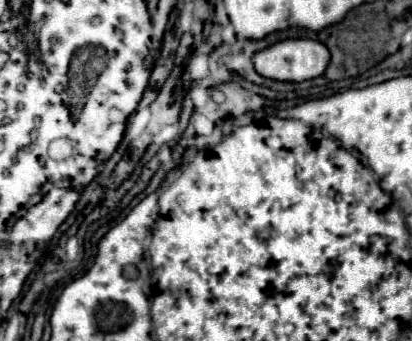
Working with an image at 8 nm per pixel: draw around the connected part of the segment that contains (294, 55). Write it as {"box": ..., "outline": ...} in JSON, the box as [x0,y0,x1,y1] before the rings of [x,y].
{"box":[253,38,329,82],"outline":[[[309,38],[283,40],[253,54],[257,74],[279,82],[305,82],[323,76],[329,66],[329,50]]]}

